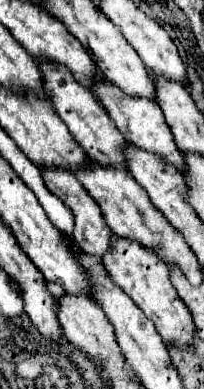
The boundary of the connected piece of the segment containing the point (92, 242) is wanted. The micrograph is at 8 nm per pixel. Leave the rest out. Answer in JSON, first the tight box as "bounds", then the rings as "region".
{"bounds":[43,171,111,259],"region":[[[43,171],[43,179],[45,179],[45,185],[49,187],[51,193],[55,193],[75,215],[75,231],[73,231],[73,237],[75,241],[79,243],[79,247],[89,253],[89,255],[95,255],[99,259],[103,259],[105,253],[111,251],[111,227],[105,223],[103,219],[103,213],[101,213],[101,207],[99,203],[95,203],[95,199],[83,189],[83,185],[77,181],[77,177],[73,175],[59,175],[59,171],[51,173],[51,171]]]}

